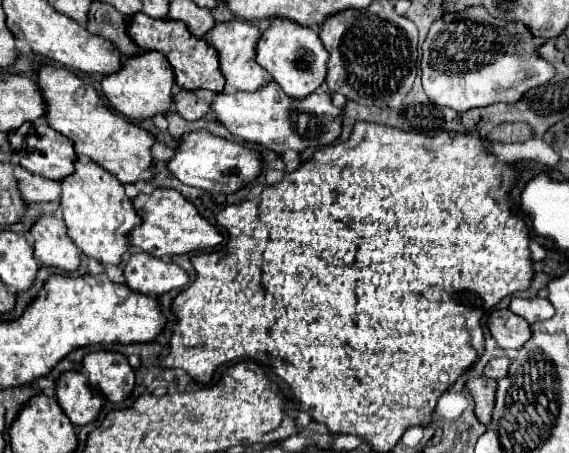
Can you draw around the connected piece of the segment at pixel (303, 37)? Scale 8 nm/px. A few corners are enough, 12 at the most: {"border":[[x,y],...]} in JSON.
{"border":[[272,19],[256,61],[292,99],[326,79],[310,27]]}

